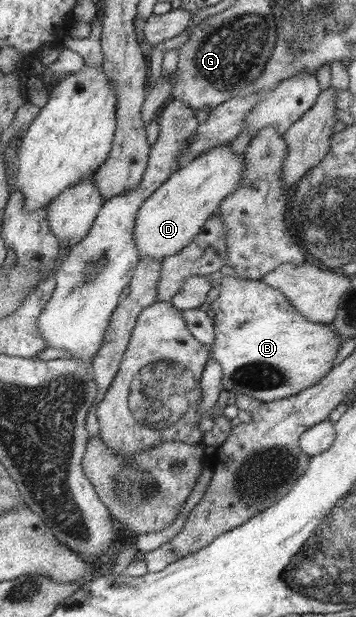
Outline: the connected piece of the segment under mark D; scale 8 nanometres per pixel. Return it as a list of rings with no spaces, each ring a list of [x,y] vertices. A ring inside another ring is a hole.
[[[227,142],[199,154],[197,158],[171,173],[137,209],[133,242],[139,257],[162,260],[162,257],[171,256],[187,246],[201,230],[205,220],[218,212],[219,203],[238,188],[244,176],[243,163],[243,154],[233,154]]]

